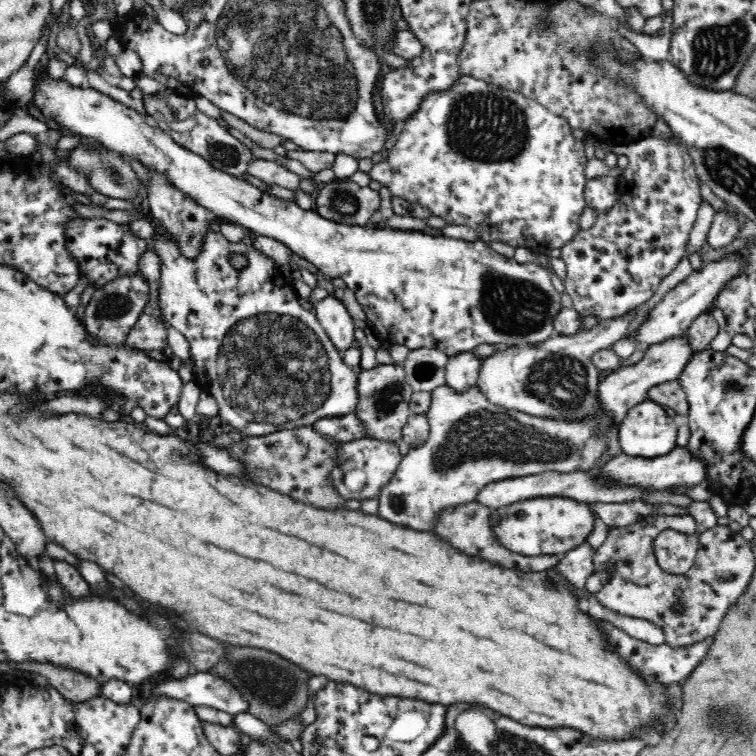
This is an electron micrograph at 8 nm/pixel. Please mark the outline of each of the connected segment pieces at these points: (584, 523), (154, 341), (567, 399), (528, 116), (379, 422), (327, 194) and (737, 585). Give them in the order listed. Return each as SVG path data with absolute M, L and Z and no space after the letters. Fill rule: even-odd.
M535 498L493 510L497 535L510 550L524 556L561 555L582 544L594 524L594 513L578 501L561 498Z
M142 313L139 320L128 332L125 347L137 351L162 351L167 343L167 328L156 316Z
M636 309L629 310L626 315L616 319L602 320L592 330L582 331L574 336L556 334L544 343L501 347L500 350L496 350L481 360L476 387L492 404L510 410L554 417L590 414L594 410L597 387L603 375L594 364L594 354L612 349L616 342L622 340L623 337L628 337L634 320L636 320Z
M470 76L460 77L442 90L430 90L426 96L422 96L418 107L404 118L404 126L400 135L389 151L389 156L385 161L375 164L369 171L369 176L391 192L409 200L417 202L422 206L427 206L434 211L436 216L440 216L451 224L463 224L475 229L481 236L482 241L498 241L506 243L516 249L527 247L528 250L537 255L545 254L551 248L560 248L568 240L572 240L574 235L581 229L581 214L588 206L585 195L586 184L586 139L570 126L570 123L563 116L550 112L549 109L536 103L536 100L524 96L519 92L514 92L506 88L488 84L483 80L478 80Z
M377 364L375 368L364 370L359 378L359 407L355 413L365 422L374 438L399 442L403 424L411 415L409 402L413 393L402 364Z
M343 179L323 184L315 193L314 210L338 224L368 225L372 214L380 209L382 198L379 190L360 186Z
M651 515L641 518L637 523L624 527L611 527L606 540L594 553L594 572L585 582L584 591L592 595L603 607L622 616L649 620L664 631L666 643L672 648L692 647L693 644L710 640L718 630L726 610L734 600L745 592L754 574L755 554L751 541L746 541L740 532L734 532L728 525L720 525L708 530L699 530L690 515ZM665 530L696 537L698 550L694 564L686 574L666 572L655 555L655 538Z

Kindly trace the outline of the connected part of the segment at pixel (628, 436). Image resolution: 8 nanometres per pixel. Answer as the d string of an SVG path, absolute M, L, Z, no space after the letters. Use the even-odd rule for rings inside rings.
M647 398L628 411L626 418L619 426L618 440L620 448L627 456L654 459L668 455L677 448L677 432L676 422L662 408L662 405Z

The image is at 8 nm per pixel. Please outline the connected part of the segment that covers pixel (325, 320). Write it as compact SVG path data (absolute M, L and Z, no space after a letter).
M328 293L313 312L338 351L343 353L351 348L356 330L342 299Z

